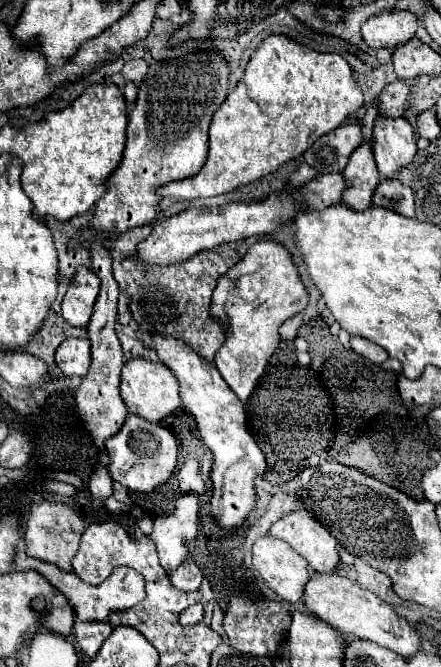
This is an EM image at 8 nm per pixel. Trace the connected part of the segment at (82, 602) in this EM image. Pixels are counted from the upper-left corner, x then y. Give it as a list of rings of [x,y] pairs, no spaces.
[[[16,549],[16,555],[14,555],[14,569],[16,571],[24,571],[24,569],[36,569],[40,575],[44,575],[52,587],[56,587],[60,593],[64,593],[64,597],[68,599],[68,603],[72,605],[76,617],[80,621],[106,621],[108,613],[116,611],[116,609],[130,609],[134,607],[136,603],[140,603],[144,599],[144,577],[138,573],[138,571],[132,571],[128,567],[118,567],[102,585],[86,585],[80,581],[80,577],[76,573],[66,573],[66,571],[60,571],[56,565],[52,563],[46,563],[46,561],[40,561],[40,559],[34,559],[34,557],[28,557],[22,549]]]

